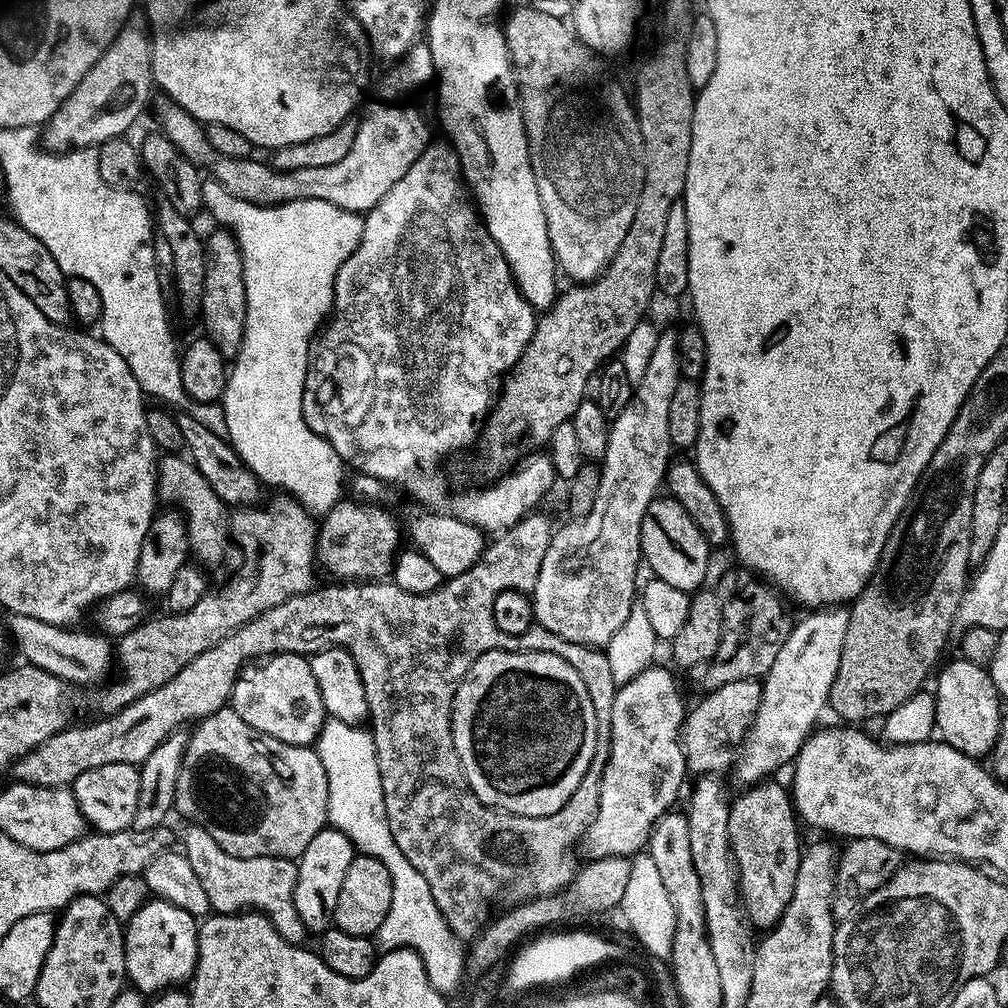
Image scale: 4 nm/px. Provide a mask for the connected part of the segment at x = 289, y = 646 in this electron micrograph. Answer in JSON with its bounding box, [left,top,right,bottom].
[14,530,617,942]

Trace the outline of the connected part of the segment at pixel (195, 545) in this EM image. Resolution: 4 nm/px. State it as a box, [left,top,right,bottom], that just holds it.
[158,454,230,566]

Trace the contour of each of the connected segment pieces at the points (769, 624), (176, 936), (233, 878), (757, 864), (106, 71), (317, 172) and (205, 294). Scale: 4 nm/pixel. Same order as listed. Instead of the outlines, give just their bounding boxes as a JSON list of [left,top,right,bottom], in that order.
[[704,566,793,690],[123,898,198,994],[182,826,310,945],[728,778,802,930],[43,14,154,152],[156,42,438,214],[199,226,246,358]]

